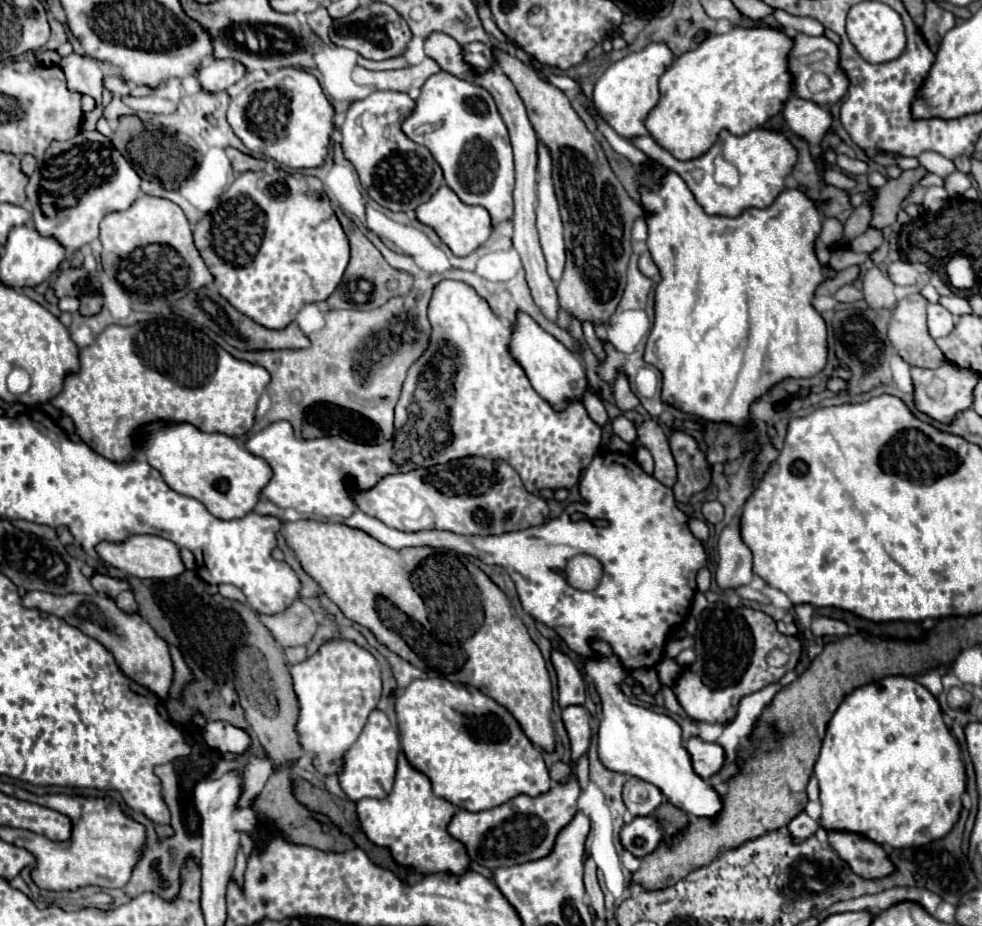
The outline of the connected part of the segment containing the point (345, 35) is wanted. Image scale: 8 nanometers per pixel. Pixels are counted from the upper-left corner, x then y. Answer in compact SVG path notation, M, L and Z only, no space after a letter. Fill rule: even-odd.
M373 2L373 6L359 6L349 16L335 20L329 30L329 38L335 46L355 50L367 60L387 60L399 58L407 50L407 44L411 42L413 36L407 22L391 6L383 2Z

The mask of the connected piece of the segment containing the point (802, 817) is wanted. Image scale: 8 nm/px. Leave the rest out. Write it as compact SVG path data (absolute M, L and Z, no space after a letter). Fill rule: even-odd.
M801 812L799 816L795 816L795 818L789 822L789 826L787 826L789 836L791 836L791 840L793 840L795 844L801 844L801 842L805 842L807 838L811 838L811 836L817 832L817 828L819 828L819 824L817 824L813 818L809 818L805 812Z

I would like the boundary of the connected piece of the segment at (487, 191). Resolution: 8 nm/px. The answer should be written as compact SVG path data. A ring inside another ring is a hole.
M443 70L433 74L421 88L413 114L403 122L403 132L433 152L445 172L447 184L465 204L487 208L493 224L511 218L515 186L513 148L495 98L483 86ZM421 126L433 126L433 130L417 134Z

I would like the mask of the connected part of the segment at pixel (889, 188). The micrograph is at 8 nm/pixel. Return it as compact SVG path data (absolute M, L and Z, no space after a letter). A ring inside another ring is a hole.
M917 168L917 170L905 170L903 176L897 178L897 180L889 180L881 188L881 192L879 192L879 196L873 204L873 222L871 222L871 226L883 230L885 226L895 224L897 214L901 210L901 202L911 194L911 190L925 176L927 176L927 170Z

